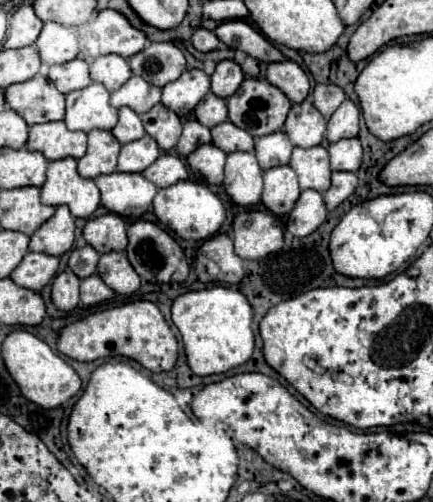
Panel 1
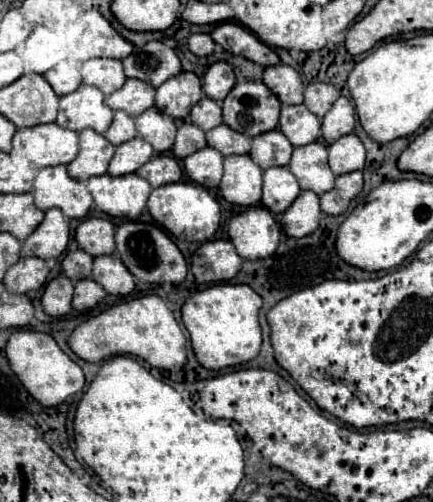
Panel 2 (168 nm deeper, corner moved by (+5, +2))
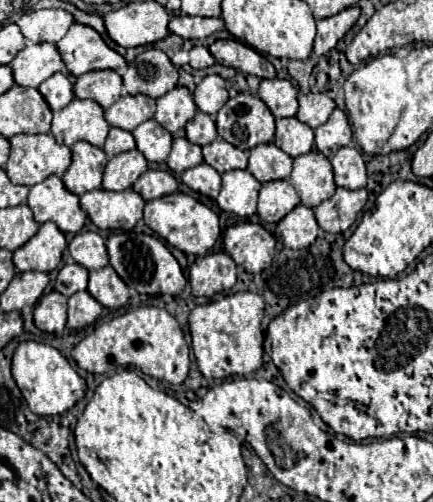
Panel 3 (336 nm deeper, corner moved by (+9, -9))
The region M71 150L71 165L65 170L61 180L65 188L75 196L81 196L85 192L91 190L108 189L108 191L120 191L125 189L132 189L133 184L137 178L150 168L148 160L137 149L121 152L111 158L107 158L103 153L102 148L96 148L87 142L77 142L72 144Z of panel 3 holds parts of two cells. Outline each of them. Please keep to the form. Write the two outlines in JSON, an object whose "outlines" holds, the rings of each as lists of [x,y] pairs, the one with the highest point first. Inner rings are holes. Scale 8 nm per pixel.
{"outlines":[[[[77,142],[71,145],[70,150],[71,165],[61,177],[65,188],[75,196],[98,190],[108,160],[102,148],[87,142]]],[[[137,149],[116,154],[107,160],[101,188],[114,192],[132,189],[137,178],[149,168],[148,160]]]]}

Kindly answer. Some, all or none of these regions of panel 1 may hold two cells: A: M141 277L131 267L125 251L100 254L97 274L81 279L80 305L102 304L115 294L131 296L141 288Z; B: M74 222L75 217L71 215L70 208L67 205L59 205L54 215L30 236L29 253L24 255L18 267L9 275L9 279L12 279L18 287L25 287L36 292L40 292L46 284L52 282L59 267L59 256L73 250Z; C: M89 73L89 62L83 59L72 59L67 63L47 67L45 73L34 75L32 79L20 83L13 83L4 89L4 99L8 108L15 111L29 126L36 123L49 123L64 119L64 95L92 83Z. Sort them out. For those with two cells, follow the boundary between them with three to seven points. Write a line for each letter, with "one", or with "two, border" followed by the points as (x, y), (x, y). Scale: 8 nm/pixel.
A: two, border (97, 273), (101, 280), (115, 293)
B: two, border (29, 252), (45, 252), (58, 256)
C: two, border (45, 72), (45, 75), (63, 95)

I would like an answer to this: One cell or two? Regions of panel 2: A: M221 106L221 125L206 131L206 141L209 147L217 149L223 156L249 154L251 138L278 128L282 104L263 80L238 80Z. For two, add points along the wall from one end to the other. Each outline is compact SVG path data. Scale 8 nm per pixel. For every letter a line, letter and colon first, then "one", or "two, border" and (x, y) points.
A: two, border (222, 122), (238, 132), (245, 133), (250, 138)

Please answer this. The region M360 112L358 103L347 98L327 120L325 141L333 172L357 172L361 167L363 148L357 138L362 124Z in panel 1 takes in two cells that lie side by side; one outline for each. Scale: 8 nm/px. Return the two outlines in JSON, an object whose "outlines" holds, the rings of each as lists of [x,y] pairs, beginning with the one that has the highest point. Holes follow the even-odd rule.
{"outlines":[[[[350,98],[345,99],[327,120],[326,143],[336,143],[344,138],[357,138],[359,126],[362,124],[360,112],[358,103]]],[[[344,138],[327,145],[330,167],[335,171],[357,172],[363,161],[363,148],[359,138]]]]}

